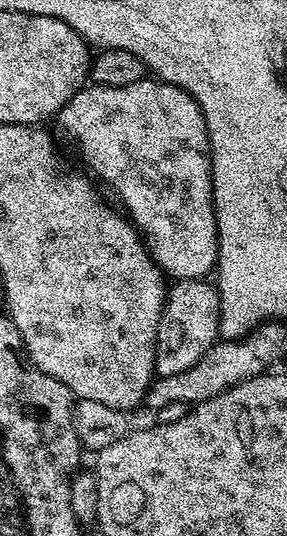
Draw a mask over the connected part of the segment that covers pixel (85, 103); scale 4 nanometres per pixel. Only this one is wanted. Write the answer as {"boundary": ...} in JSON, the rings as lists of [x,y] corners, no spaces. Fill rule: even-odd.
{"boundary":[[[158,78],[116,88],[84,86],[59,111],[57,123],[75,139],[80,158],[115,191],[127,219],[145,237],[147,251],[160,272],[172,281],[197,280],[216,267],[219,235],[211,196],[211,145],[203,112],[188,92]]]}

